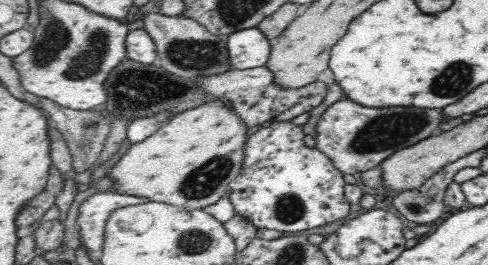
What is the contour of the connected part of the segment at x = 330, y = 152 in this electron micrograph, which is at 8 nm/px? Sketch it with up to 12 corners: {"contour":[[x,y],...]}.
{"contour":[[443,108],[321,114],[316,149],[357,176],[437,134]]}

